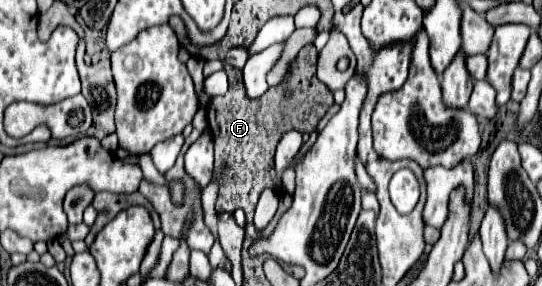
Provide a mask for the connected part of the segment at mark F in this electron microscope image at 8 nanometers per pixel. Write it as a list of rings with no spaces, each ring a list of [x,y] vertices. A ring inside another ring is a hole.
[[[298,66],[298,74],[292,74],[292,82],[286,84],[286,94],[282,86],[280,88],[276,86],[274,90],[270,88],[264,96],[260,96],[260,100],[252,100],[246,96],[244,90],[228,90],[224,98],[214,98],[210,102],[208,124],[214,134],[214,148],[216,148],[214,174],[220,172],[222,162],[226,164],[226,172],[220,178],[220,196],[216,202],[216,210],[232,214],[234,210],[242,208],[246,212],[246,242],[256,242],[258,236],[268,238],[282,216],[276,214],[272,218],[274,222],[270,222],[264,232],[256,232],[252,224],[254,208],[262,190],[264,188],[280,190],[280,180],[274,170],[274,152],[280,138],[290,130],[298,130],[302,134],[312,132],[332,104],[334,104],[332,92],[320,80],[316,82],[316,66]]]

